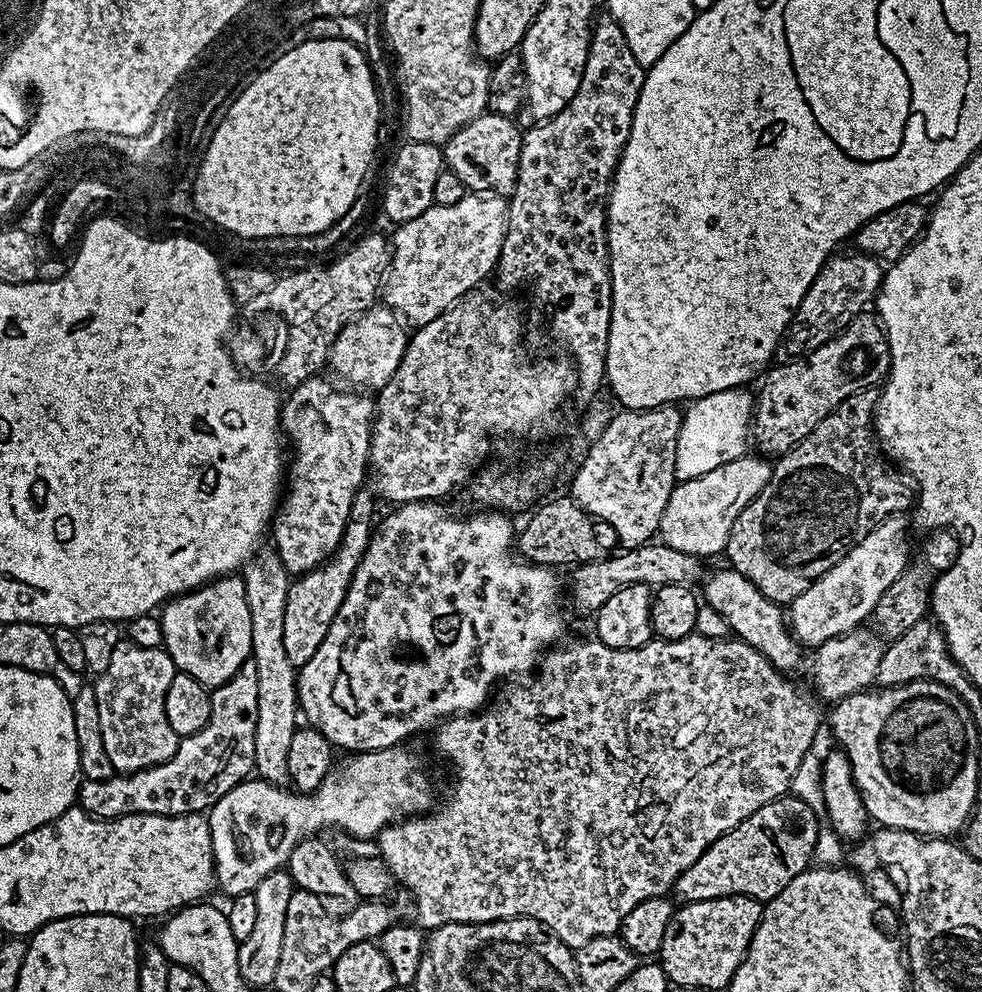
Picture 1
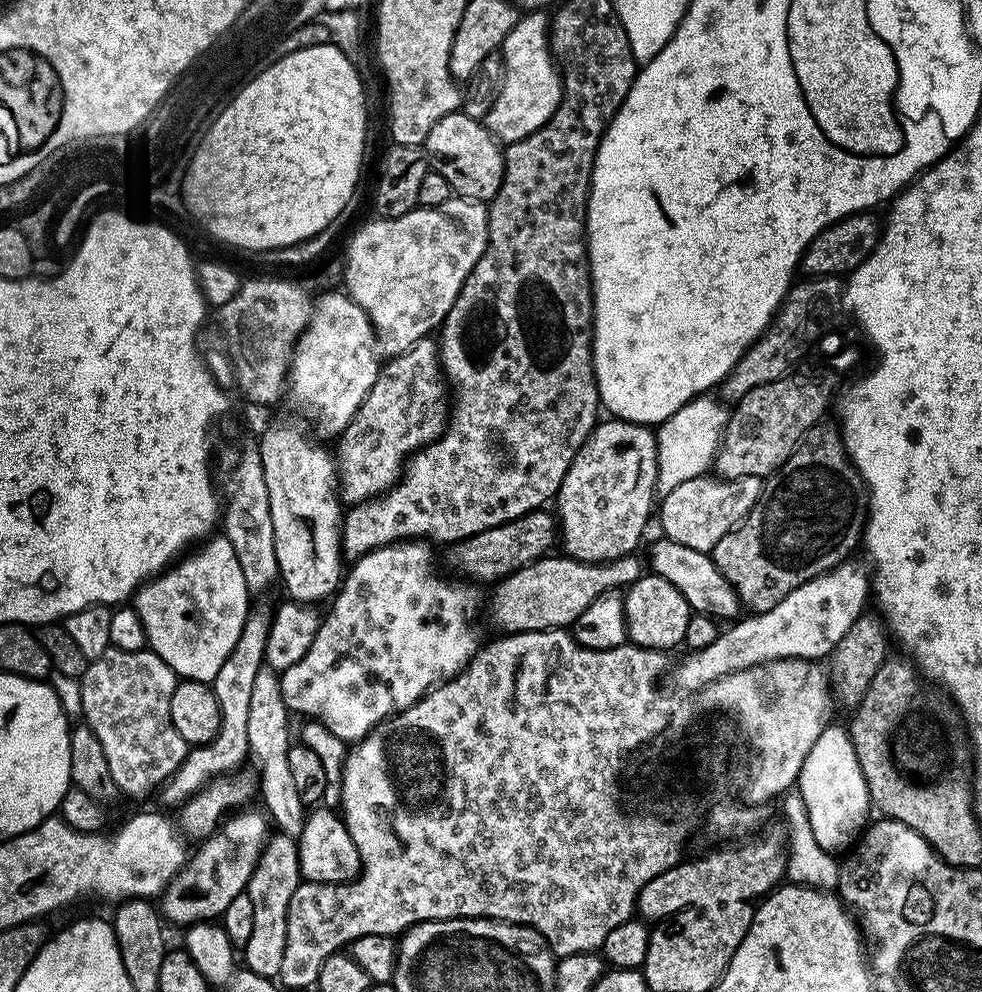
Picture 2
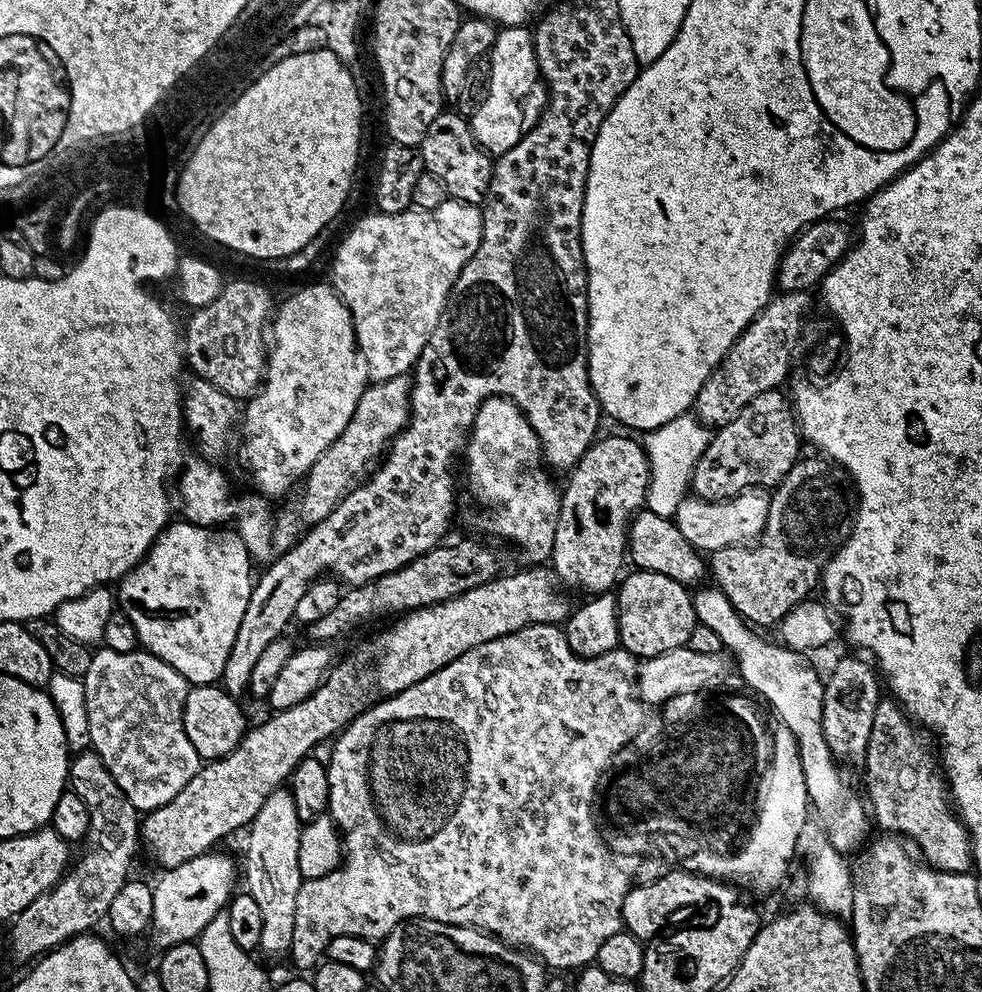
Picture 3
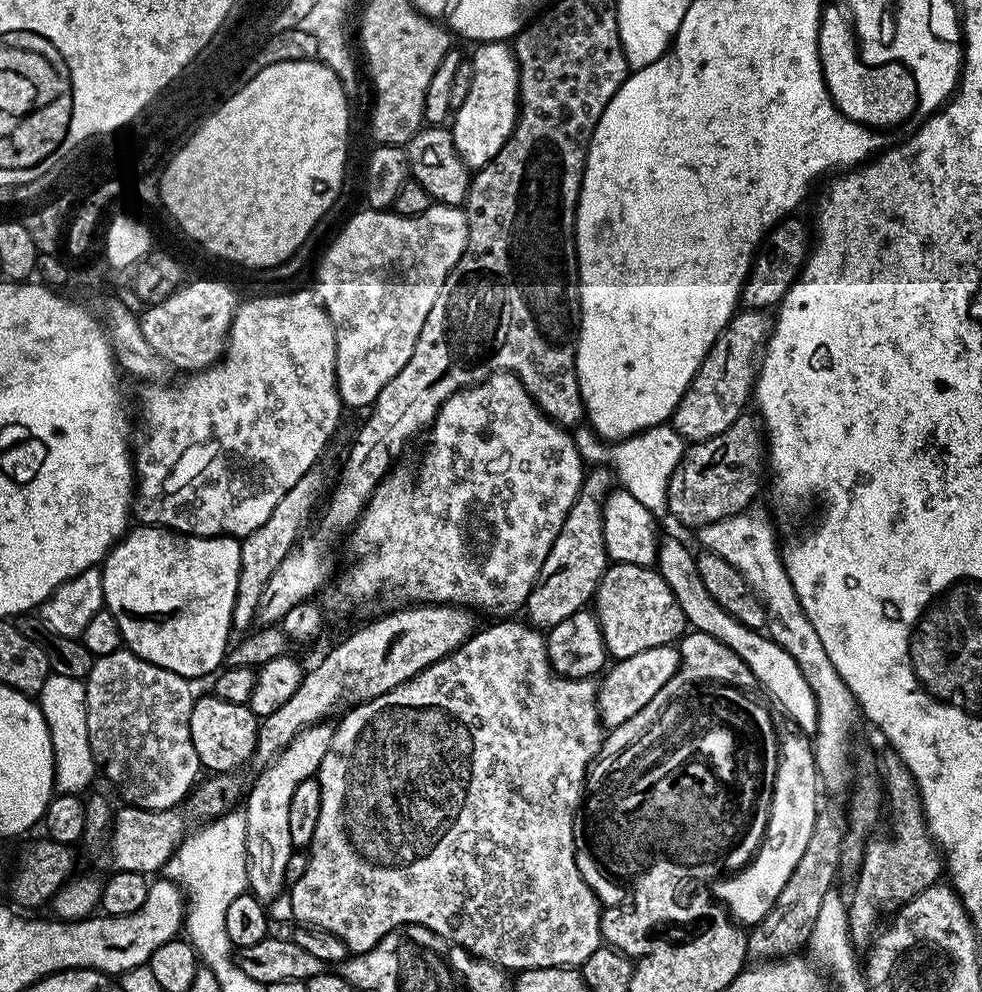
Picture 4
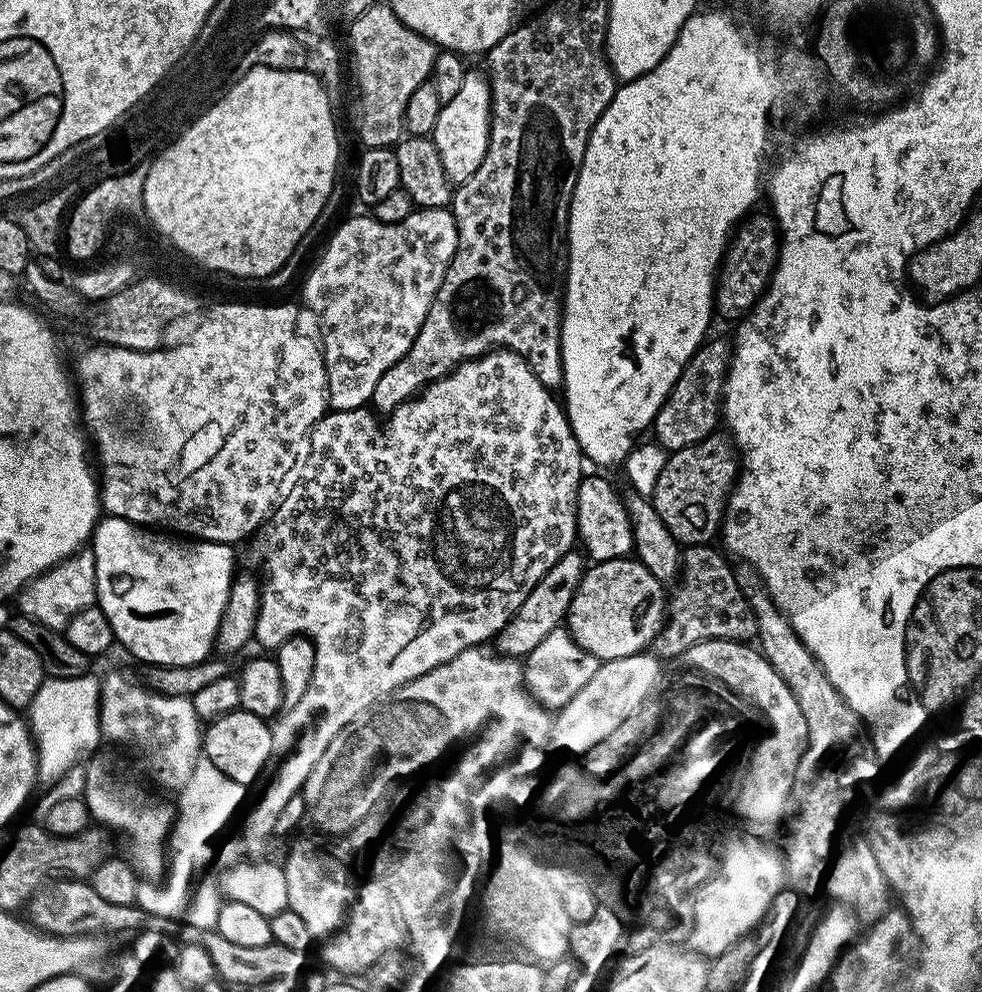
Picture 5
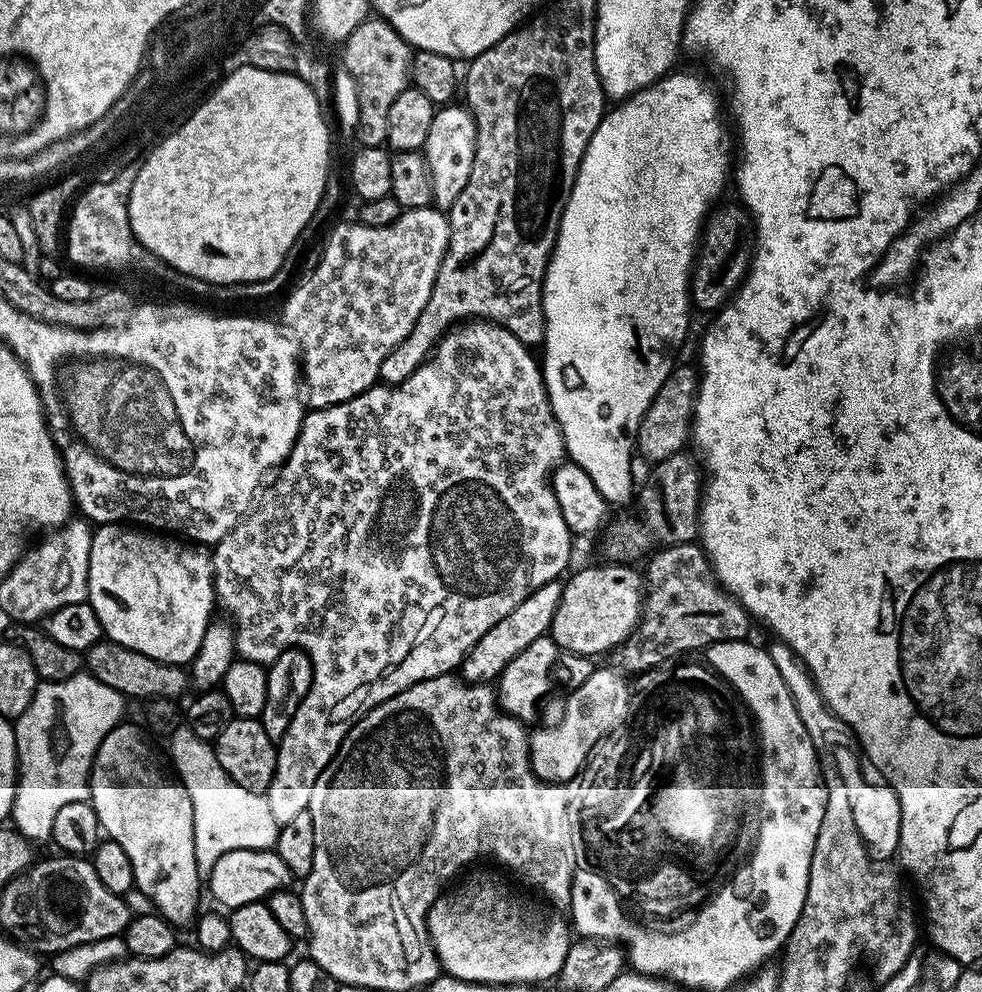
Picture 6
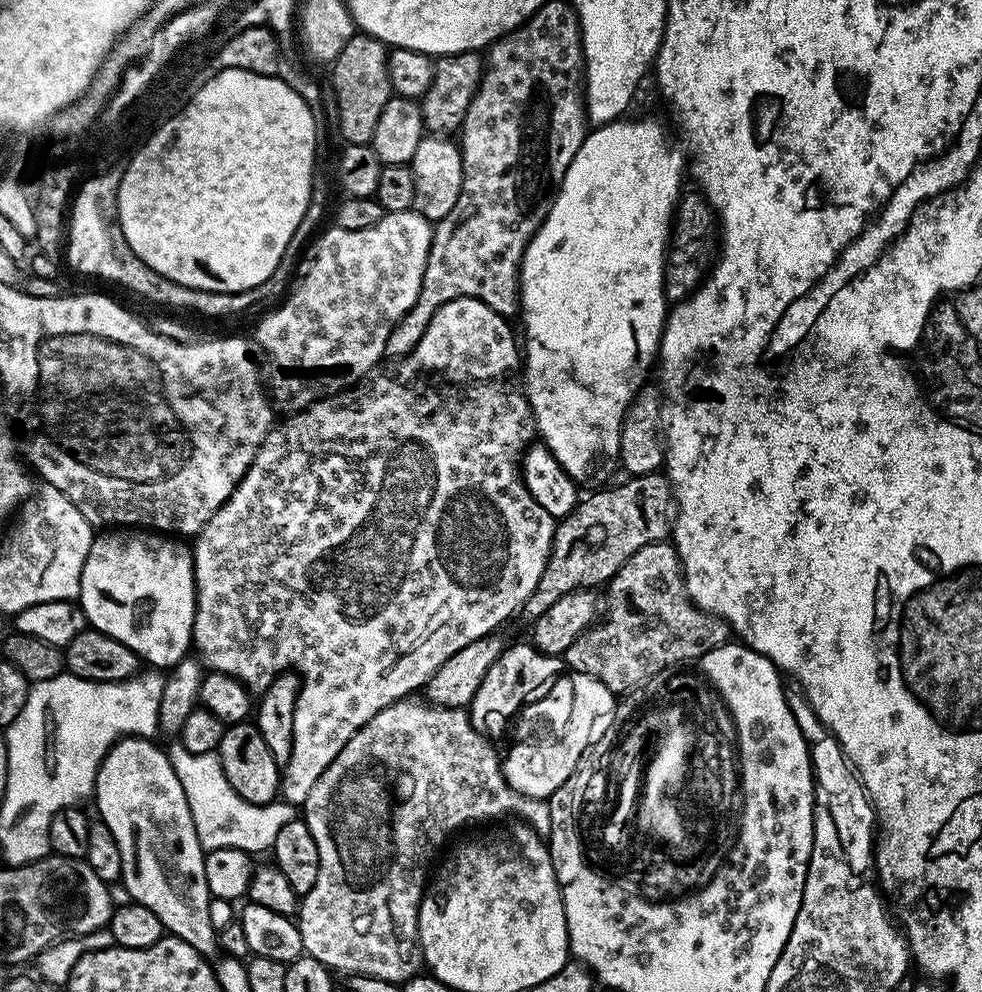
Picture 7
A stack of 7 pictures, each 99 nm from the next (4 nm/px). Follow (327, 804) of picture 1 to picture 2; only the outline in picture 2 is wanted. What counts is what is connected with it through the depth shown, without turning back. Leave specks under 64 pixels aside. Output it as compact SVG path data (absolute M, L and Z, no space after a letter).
M240 810L225 819L214 835L197 847L200 849L193 856L191 853L184 869L164 889L162 916L169 925L191 926L215 921L223 917L226 906L230 906L234 898L245 895L248 879L254 874L264 845L270 839L269 817L263 811L248 811L252 810Z

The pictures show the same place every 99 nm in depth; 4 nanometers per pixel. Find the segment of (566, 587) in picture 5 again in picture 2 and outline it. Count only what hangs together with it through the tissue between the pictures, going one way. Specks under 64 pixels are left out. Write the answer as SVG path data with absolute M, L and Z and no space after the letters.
M606 420L597 423L596 428L588 435L554 497L562 548L564 544L563 551L575 560L591 564L606 564L623 556L633 555L644 536L644 527L647 526L648 519L651 516L653 519L654 505L658 500L656 432L643 424L631 424L629 420Z

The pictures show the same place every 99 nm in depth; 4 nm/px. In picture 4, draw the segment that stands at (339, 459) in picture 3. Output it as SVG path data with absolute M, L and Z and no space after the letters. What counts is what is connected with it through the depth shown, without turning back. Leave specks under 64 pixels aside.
M313 470L302 474L286 494L282 494L282 502L274 506L270 518L258 526L250 535L240 540L240 573L238 574L238 594L234 598L234 610L232 611L233 629L248 630L257 623L256 614L258 612L258 602L262 602L262 590L266 590L266 582L278 570L278 566L289 556L296 547L301 535L300 527L304 524L304 519L312 512L312 507L316 504L316 491L320 488L320 483L324 476L320 470Z

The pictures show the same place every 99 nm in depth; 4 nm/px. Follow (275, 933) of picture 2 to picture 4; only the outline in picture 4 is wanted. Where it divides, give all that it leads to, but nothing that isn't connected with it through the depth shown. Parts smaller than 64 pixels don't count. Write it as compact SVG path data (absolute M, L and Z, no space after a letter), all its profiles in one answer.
M317 722L311 728L304 728L279 754L267 765L268 768L256 780L252 789L247 789L248 808L243 809L248 835L248 887L251 895L261 902L271 902L285 891L284 879L290 876L288 864L294 851L290 842L290 798L298 782L313 779L319 773L320 763L332 741L334 728L331 723Z

